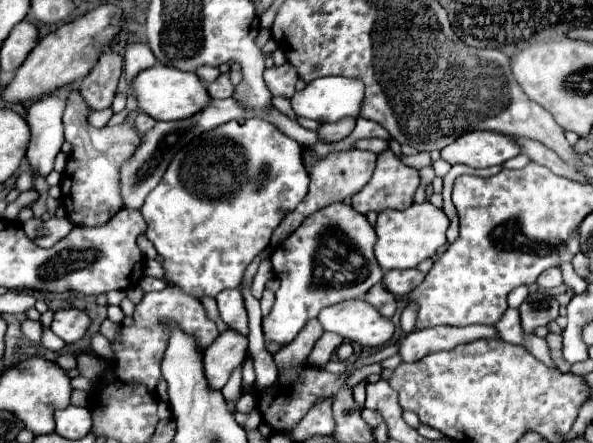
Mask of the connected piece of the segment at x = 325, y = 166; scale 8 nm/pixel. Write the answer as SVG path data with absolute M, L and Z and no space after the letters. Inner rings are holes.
M349 150L347 152L331 152L325 158L311 162L311 166L307 170L309 170L309 178L311 178L309 192L303 198L303 202L291 214L287 214L281 220L281 224L275 228L275 232L271 236L273 248L277 248L303 222L303 218L307 218L307 214L313 214L315 208L329 206L331 202L341 202L341 200L357 194L369 182L371 174L373 174L373 170L365 170L365 154L359 154L359 150L355 150L353 154Z

